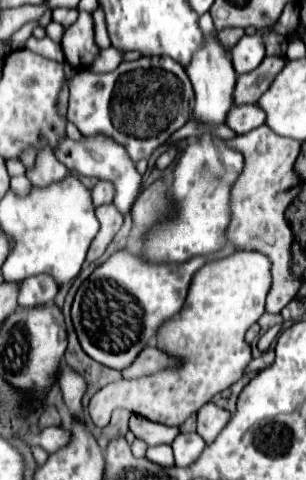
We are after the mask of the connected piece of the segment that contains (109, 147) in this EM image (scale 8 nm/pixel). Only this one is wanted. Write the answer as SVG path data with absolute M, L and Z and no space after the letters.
M94 136L94 138L82 138L80 142L72 142L70 138L64 138L60 142L60 146L56 148L56 158L72 172L78 172L78 164L82 164L82 174L84 176L96 176L100 180L110 180L114 184L114 206L122 212L122 214L130 214L132 204L136 202L136 198L140 196L140 180L142 176L136 172L134 162L128 158L126 150L116 144L114 140L106 138L106 136Z

